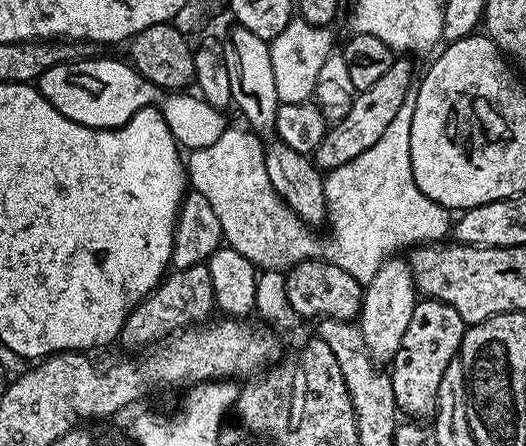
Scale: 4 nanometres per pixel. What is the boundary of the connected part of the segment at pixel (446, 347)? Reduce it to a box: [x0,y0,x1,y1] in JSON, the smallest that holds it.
[390,298,465,417]

